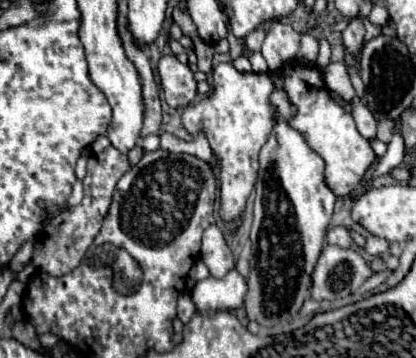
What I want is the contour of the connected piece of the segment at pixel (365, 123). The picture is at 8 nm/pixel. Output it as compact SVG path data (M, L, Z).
M356 95L352 101L350 101L350 107L352 107L352 117L358 125L358 131L366 137L366 139L374 139L376 137L376 119L374 115L370 113L370 109L366 107L366 103Z

